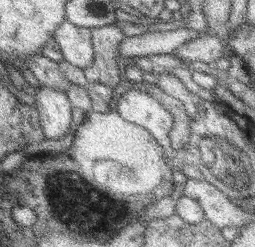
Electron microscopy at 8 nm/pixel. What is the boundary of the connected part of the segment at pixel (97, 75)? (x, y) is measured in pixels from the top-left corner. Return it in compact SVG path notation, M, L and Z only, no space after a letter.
M104 25L90 29L93 61L83 69L87 83L98 82L112 88L118 84L118 63L122 58L117 54L117 46L124 35L116 25Z

